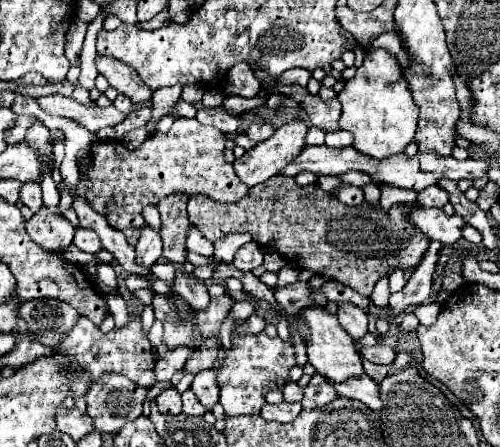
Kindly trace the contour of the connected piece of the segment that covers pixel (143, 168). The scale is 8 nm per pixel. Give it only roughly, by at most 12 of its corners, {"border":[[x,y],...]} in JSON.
{"border":[[180,117],[136,151],[94,143],[78,187],[130,245],[142,209],[182,191],[238,203],[248,187],[216,127]]}

